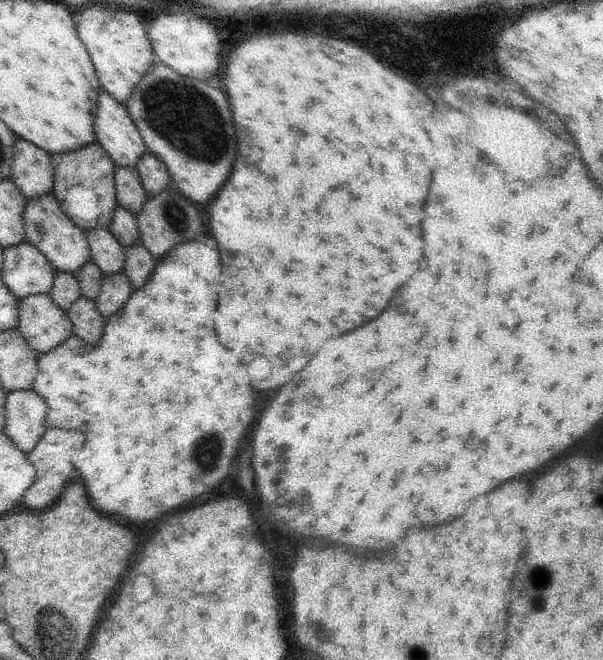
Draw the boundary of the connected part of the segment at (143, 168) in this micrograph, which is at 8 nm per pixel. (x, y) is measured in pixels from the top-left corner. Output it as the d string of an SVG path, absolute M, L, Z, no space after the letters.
M146 152L136 164L144 190L148 197L160 194L162 190L166 190L172 183L171 174L168 172L166 165L152 152Z

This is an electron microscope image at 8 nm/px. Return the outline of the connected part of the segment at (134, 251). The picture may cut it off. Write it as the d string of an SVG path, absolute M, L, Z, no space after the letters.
M139 241L125 249L123 272L128 276L133 290L138 290L148 282L156 260L150 251Z

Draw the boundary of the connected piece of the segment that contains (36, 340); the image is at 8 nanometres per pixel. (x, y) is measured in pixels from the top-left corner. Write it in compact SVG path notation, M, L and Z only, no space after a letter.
M32 294L19 302L19 330L32 350L46 354L73 334L73 324L50 294Z

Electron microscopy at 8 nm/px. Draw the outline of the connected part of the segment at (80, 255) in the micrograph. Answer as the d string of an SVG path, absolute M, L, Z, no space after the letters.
M53 192L40 198L28 200L23 214L24 226L28 242L36 246L57 272L70 272L76 275L78 270L91 260L90 247L85 231L76 226L56 200Z

